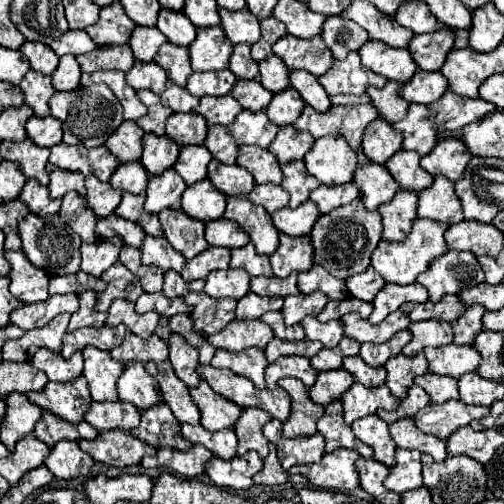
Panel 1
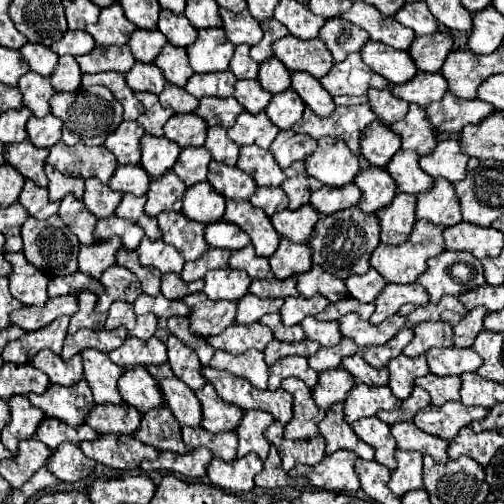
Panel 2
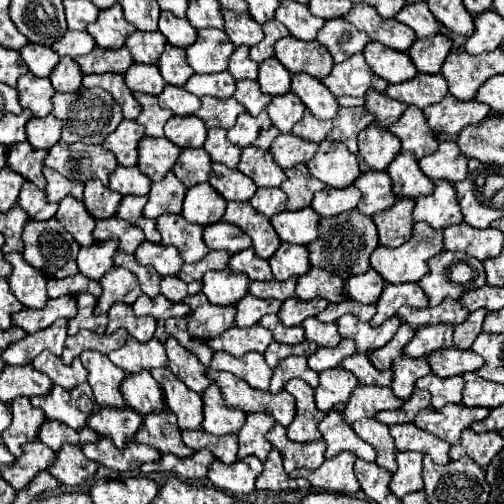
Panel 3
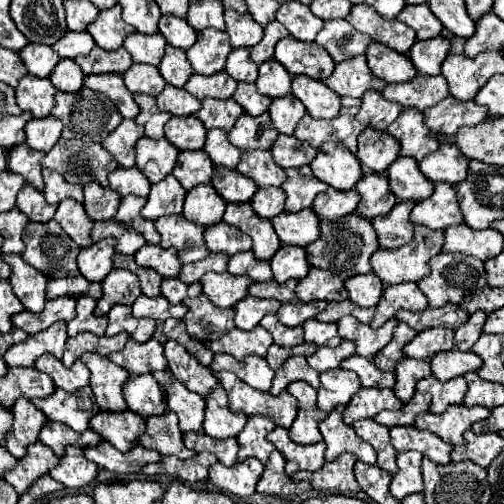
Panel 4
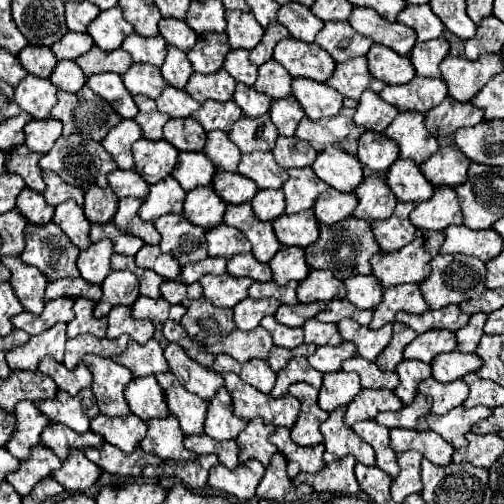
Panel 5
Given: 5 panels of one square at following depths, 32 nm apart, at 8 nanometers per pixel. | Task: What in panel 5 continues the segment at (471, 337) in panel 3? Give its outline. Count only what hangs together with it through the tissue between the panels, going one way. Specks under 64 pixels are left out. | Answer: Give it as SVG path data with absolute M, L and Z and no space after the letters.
M484 312L472 314L472 316L470 316L470 322L456 332L456 342L458 342L456 348L458 348L460 352L474 352L478 340L480 340L482 334L484 334L484 330L482 330L484 324L486 324L486 314L484 314Z

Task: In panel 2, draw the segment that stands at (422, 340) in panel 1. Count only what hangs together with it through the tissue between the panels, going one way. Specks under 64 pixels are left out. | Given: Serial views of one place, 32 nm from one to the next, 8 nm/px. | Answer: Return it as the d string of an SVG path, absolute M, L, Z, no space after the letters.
M426 322L412 326L414 338L404 348L406 356L420 356L430 348L452 346L452 326L446 322Z

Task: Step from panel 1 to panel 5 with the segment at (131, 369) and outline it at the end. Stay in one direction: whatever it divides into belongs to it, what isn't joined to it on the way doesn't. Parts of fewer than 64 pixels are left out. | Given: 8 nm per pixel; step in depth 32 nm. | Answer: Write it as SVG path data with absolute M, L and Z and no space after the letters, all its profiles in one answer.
M154 376L132 378L132 384L124 388L124 394L130 404L130 412L140 416L144 422L150 418L166 418L168 406L164 400L164 390Z

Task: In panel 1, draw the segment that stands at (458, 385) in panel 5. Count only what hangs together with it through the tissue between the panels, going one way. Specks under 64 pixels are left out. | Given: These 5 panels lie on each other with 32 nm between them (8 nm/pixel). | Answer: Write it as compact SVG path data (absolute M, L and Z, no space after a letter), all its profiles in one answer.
M426 372L424 376L416 378L414 384L418 384L434 404L442 404L446 400L458 398L458 380L452 376L440 376L434 372Z

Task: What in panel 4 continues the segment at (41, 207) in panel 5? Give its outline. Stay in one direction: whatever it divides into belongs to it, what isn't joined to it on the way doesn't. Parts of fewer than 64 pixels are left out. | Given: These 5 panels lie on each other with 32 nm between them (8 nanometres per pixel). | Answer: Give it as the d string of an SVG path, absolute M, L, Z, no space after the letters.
M24 184L24 188L18 194L16 206L32 220L32 222L48 222L54 218L56 204L48 204L44 200L44 194L30 184Z

